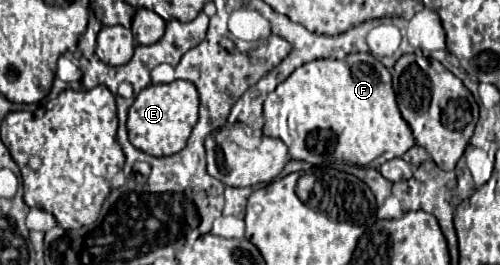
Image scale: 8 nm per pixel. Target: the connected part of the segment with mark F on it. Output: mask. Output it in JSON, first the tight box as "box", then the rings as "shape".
{"box":[263,53,414,167],"shape":[[[370,53],[304,63],[266,97],[263,118],[266,137],[282,139],[292,159],[312,165],[326,161],[380,167],[414,145],[410,127],[398,111],[392,77]]]}

